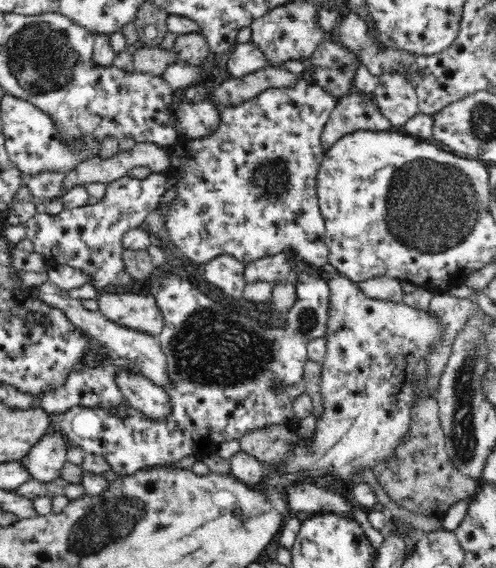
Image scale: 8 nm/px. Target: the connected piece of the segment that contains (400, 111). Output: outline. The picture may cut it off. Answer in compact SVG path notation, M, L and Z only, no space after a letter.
M383 71L377 75L378 83L375 91L370 95L381 113L392 125L405 125L407 120L420 113L418 95L411 82L398 71Z

